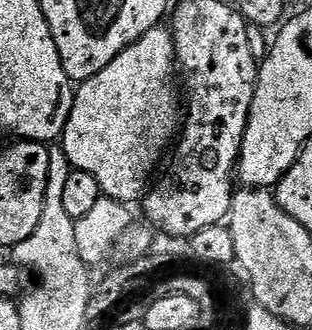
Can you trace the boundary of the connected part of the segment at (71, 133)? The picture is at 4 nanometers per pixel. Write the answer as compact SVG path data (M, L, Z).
M161 24L114 56L102 72L75 87L62 149L74 170L90 172L98 180L103 197L125 204L143 199L160 157L169 153L182 129L182 102L176 99L176 86L178 90L172 31Z

